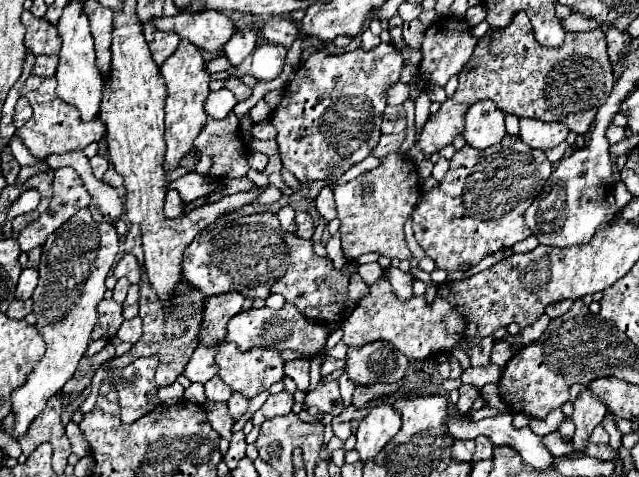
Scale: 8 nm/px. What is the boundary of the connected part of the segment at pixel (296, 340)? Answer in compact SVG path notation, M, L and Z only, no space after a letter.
M285 303L277 311L275 309L269 309L269 307L241 311L227 325L227 341L237 343L237 347L241 351L247 351L251 347L269 347L269 349L275 349L275 351L293 349L293 351L301 353L305 359L311 359L313 355L317 355L319 351L325 349L327 333L329 331L327 331L325 325L311 323L307 319L303 321L303 315L291 303Z

